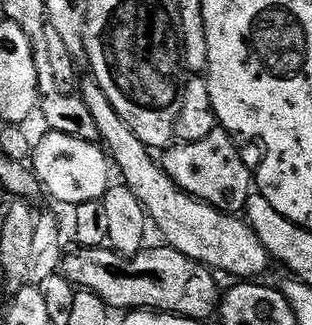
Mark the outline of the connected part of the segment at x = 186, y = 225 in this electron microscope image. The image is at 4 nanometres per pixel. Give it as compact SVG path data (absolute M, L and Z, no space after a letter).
M92 78L82 79L79 84L79 95L81 101L87 106L88 112L91 113L94 126L99 130L101 135L100 143L103 145L105 152L111 157L116 171L117 168L121 171L122 177L120 176L120 179L125 186L134 192L135 198L145 208L145 214L151 221L152 227L157 227L165 235L164 243L168 247L187 254L192 260L198 260L200 264L204 264L210 270L222 268L223 271L237 276L235 278L239 280L251 280L260 277L257 275L266 270L267 264L271 262L271 257L248 223L232 213L224 213L218 208L204 204L203 201L196 200L191 194L184 192L165 173L164 167L158 161L157 164L153 161L154 153L146 148L143 142L139 142L139 138L135 138L135 134L129 129L127 122L123 122L123 118L119 118L119 114L115 114L115 106L111 106L111 98L107 98L107 94L103 94L103 86L99 86L97 80Z

